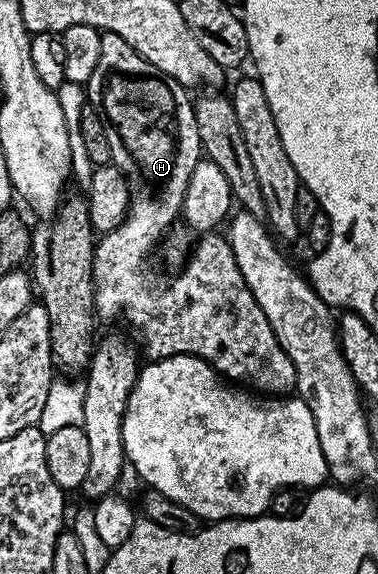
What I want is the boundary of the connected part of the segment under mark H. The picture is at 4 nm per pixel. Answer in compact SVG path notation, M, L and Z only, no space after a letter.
M101 33L101 57L97 60L93 76L89 76L85 83L85 98L103 117L111 160L125 176L131 203L121 225L102 235L95 243L91 265L91 278L95 281L95 312L102 321L103 318L107 322L124 318L143 341L142 353L147 353L148 359L188 354L205 360L232 383L242 384L267 396L283 396L295 390L293 360L285 356L277 336L273 336L273 328L269 328L269 320L265 318L265 312L261 312L261 304L253 300L253 292L249 292L249 284L245 284L245 276L241 276L241 268L237 268L233 248L222 233L204 233L200 237L203 239L194 243L185 265L180 269L184 270L176 278L162 278L147 263L147 257L154 250L156 253L165 235L176 225L175 218L177 222L189 188L189 176L193 176L193 168L201 157L195 104L192 95L187 94L190 94L188 87L149 64L149 60L125 44L121 36Z

